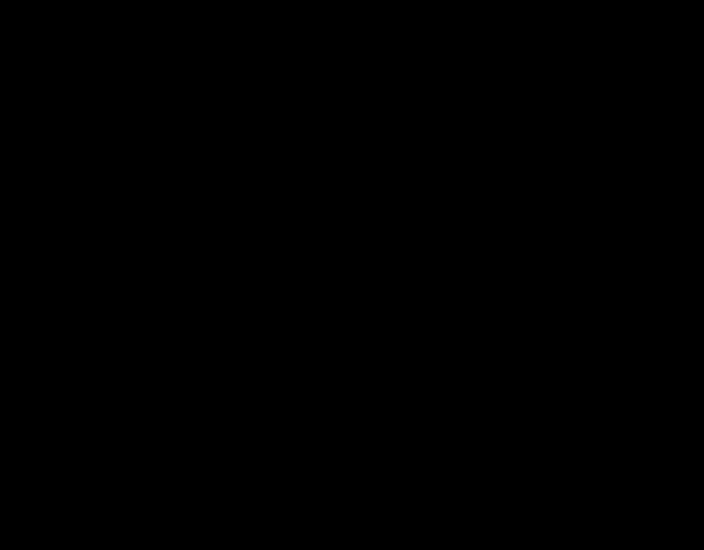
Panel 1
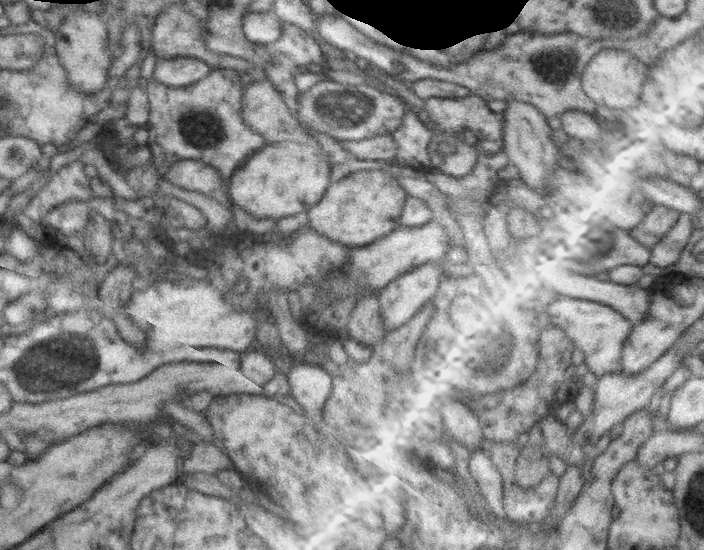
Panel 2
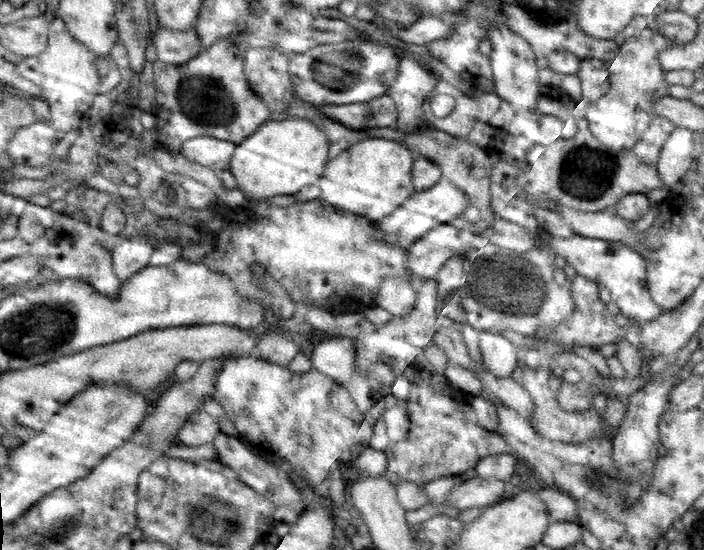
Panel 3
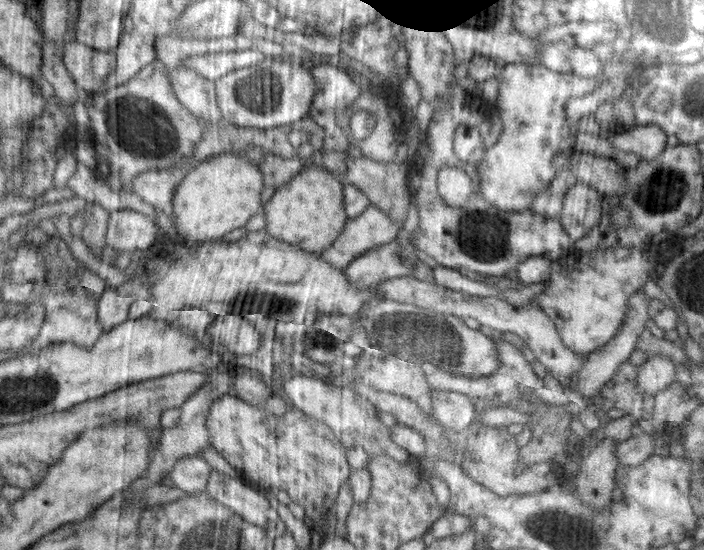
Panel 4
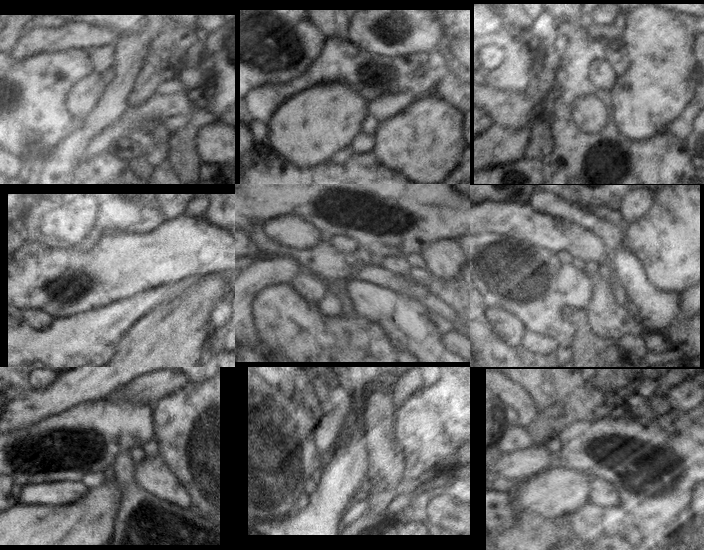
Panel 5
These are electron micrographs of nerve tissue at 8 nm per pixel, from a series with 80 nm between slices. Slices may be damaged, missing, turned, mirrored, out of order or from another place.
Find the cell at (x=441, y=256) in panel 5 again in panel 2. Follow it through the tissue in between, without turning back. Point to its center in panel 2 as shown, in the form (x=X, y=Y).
(x=365, y=324)

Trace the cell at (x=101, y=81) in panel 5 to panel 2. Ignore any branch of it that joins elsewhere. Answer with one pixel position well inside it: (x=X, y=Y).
(x=9, y=157)

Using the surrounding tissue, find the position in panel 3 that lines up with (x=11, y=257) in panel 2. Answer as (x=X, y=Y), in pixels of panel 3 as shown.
(x=22, y=246)

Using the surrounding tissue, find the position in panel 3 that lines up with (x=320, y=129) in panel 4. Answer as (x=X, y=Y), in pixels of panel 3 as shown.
(x=392, y=106)

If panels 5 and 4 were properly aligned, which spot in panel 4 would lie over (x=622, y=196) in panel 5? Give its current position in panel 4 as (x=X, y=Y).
(x=513, y=268)

